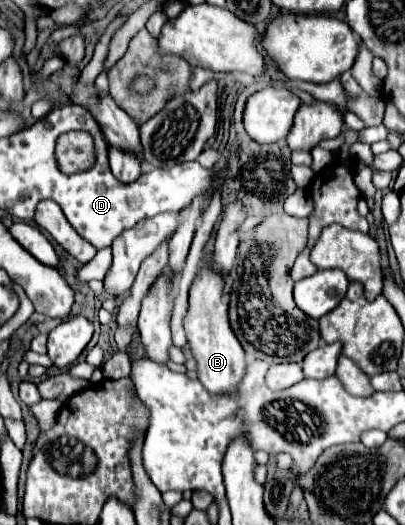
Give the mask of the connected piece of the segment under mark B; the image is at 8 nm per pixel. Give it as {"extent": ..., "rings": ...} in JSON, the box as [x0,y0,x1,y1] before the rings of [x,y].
{"extent":[185,269,247,395],"rings":[[[199,269],[189,291],[189,313],[185,317],[185,331],[193,357],[197,359],[197,375],[211,395],[235,395],[245,377],[247,361],[241,343],[229,327],[227,305],[221,301],[223,281],[213,269]]]}

